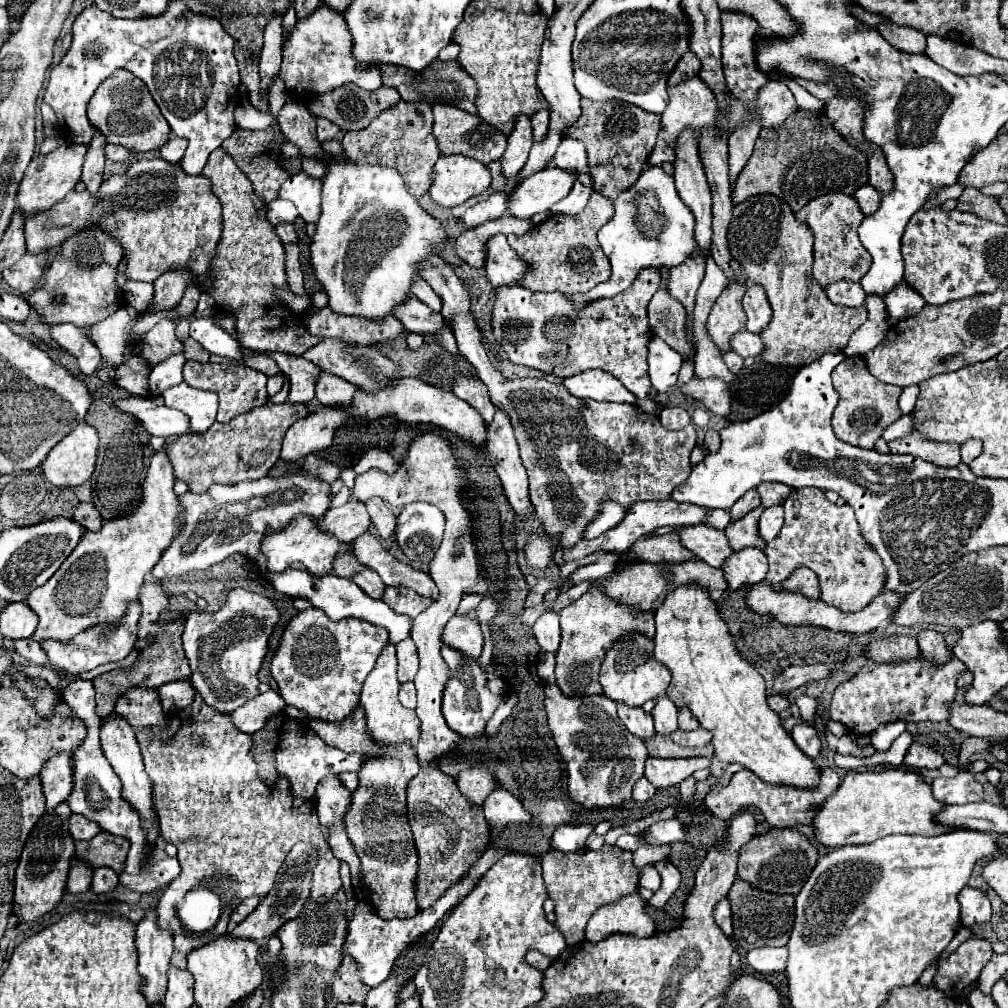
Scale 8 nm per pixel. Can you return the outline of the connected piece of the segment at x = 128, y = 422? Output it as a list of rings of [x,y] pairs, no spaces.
[[[111,382],[95,388],[91,394],[95,400],[87,410],[85,422],[99,432],[97,468],[93,472],[93,504],[101,512],[101,516],[109,520],[109,518],[125,516],[129,510],[135,508],[135,502],[139,500],[139,484],[145,474],[143,458],[153,456],[153,448],[149,446],[151,434],[143,428],[143,424],[137,418],[127,416],[125,412],[121,414],[119,410],[111,408],[111,402],[131,396],[127,390]]]

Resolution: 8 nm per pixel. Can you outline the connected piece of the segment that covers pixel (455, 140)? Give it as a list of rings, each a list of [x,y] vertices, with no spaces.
[[[435,104],[433,114],[435,114],[433,134],[439,142],[441,154],[445,154],[445,156],[463,154],[463,156],[471,156],[483,164],[489,164],[493,160],[499,160],[507,148],[507,138],[503,134],[499,134],[493,126],[487,126],[487,122],[483,122],[483,118],[479,118],[479,116],[473,116],[461,108],[447,106],[447,104]]]

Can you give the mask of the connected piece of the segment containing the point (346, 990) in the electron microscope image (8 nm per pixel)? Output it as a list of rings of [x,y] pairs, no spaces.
[[[343,954],[339,974],[335,974],[335,982],[331,984],[331,998],[335,1002],[365,1002],[365,996],[369,994],[369,986],[365,986],[359,980],[359,966],[349,954]]]

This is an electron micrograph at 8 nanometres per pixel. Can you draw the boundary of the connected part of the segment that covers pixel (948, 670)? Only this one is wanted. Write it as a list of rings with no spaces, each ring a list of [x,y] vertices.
[[[923,656],[899,662],[865,664],[849,680],[841,682],[829,706],[831,720],[841,722],[853,736],[871,736],[885,722],[946,721],[951,714],[951,702],[957,692],[957,678],[967,666],[955,656],[947,662],[933,662]]]

